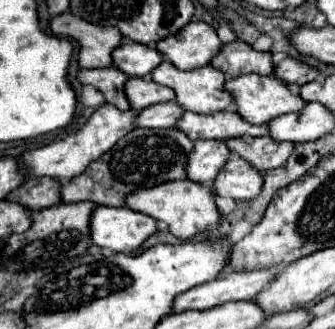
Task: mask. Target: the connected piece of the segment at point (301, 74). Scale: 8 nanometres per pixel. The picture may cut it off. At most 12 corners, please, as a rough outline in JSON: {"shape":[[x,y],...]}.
{"shape":[[285,58],[275,64],[275,78],[289,84],[317,80],[319,72]]}

